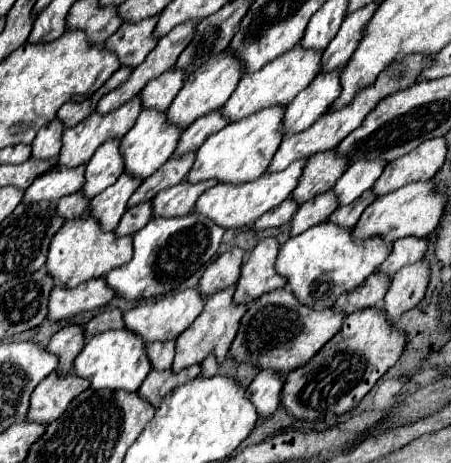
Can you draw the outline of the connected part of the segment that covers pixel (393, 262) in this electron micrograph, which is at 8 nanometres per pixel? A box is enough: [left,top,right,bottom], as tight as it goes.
[379,237,427,277]

